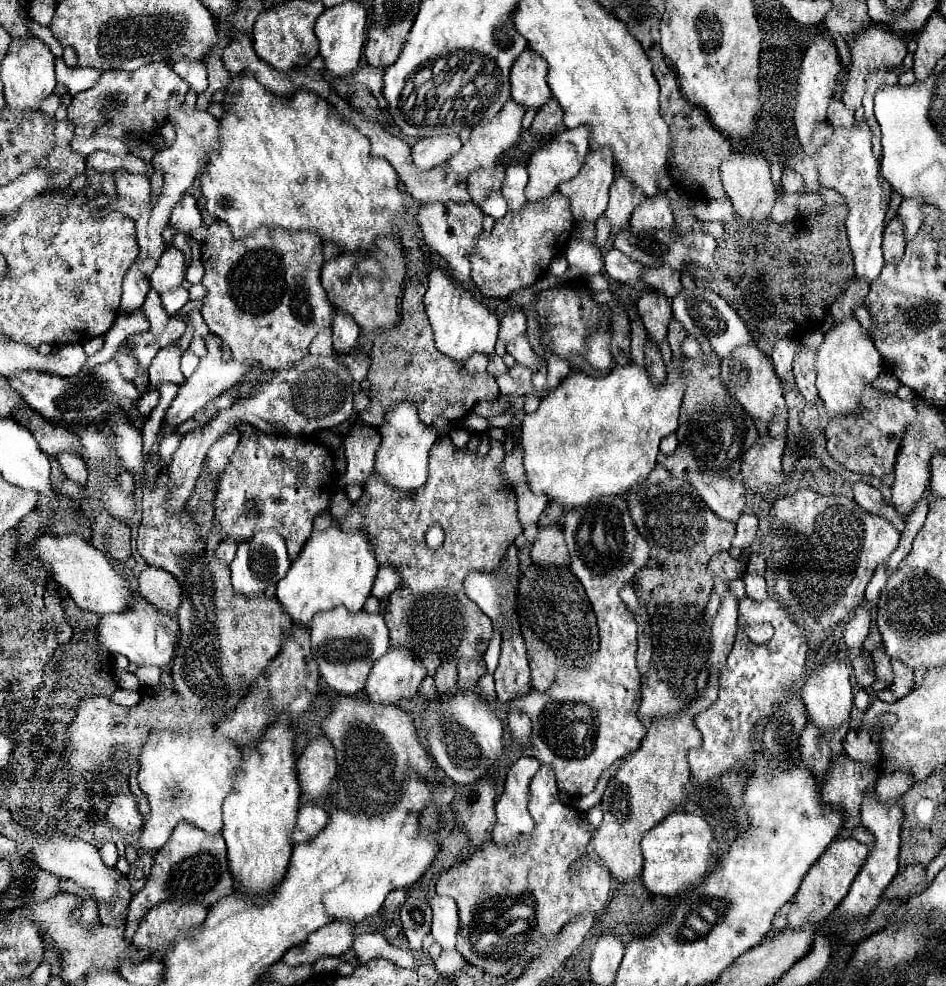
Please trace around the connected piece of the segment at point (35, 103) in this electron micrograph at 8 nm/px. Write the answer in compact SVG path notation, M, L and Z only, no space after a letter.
M31 37L31 39L13 39L13 45L9 53L5 55L5 61L1 63L1 79L5 83L5 99L11 107L19 111L37 111L41 101L49 97L57 85L55 81L55 69L53 69L53 55L49 47Z

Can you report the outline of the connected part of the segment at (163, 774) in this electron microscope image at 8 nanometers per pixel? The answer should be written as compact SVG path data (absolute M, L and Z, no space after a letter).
M175 733L171 735L151 735L139 757L139 787L149 799L149 819L143 825L141 849L159 851L179 821L189 821L203 829L207 835L217 835L223 829L221 805L229 791L233 789L235 777L241 769L241 749L239 755L233 751L235 745L225 745L225 741L215 741L215 733Z

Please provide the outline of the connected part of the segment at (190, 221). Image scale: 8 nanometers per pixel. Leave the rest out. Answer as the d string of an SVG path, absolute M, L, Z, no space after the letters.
M185 193L181 201L173 207L171 223L177 231L183 231L183 233L191 233L197 227L201 227L201 213L197 207L197 199L193 195Z

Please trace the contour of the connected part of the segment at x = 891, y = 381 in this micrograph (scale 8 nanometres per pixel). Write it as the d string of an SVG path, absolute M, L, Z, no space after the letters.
M883 371L883 373L877 377L877 381L873 383L875 389L887 391L887 393L895 393L895 391L899 389L899 385L901 385L901 383L897 381L897 377L893 377L891 371Z

